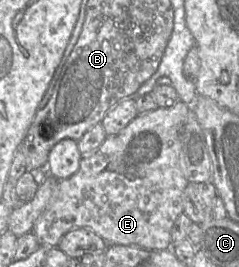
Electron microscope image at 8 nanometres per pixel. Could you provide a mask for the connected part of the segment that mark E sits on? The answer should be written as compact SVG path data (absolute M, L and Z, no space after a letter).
M178 100L171 107L157 107L148 113L138 114L119 133L107 136L105 141L95 151L82 156L79 170L71 177L58 181L46 208L34 223L31 232L36 236L40 246L58 247L61 238L67 232L75 228L89 228L99 235L107 245L138 246L148 251L170 249L172 247L171 229L177 217L183 213L183 193L189 183L181 169L180 130L186 123L191 109L192 106Z

